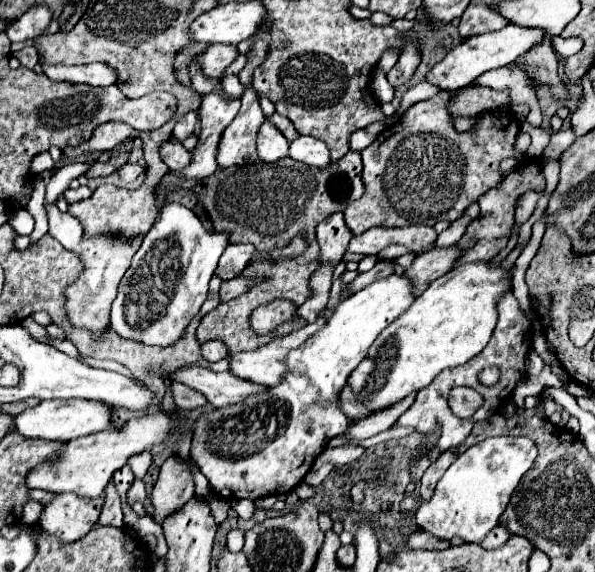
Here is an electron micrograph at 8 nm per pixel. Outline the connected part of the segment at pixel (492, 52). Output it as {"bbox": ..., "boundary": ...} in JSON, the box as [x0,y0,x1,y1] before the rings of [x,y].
{"bbox":[427,23,547,91],"boundary":[[[509,23],[505,29],[493,31],[493,33],[481,33],[477,37],[469,37],[463,43],[459,43],[457,47],[453,47],[429,73],[427,73],[427,81],[437,85],[443,91],[455,91],[461,87],[467,87],[469,83],[473,83],[481,73],[503,67],[513,63],[515,59],[523,57],[525,53],[529,53],[529,49],[533,49],[533,45],[537,45],[537,41],[541,41],[541,37],[547,37],[545,29],[537,29],[537,27],[519,27]]]}

